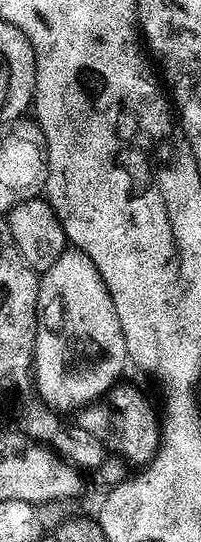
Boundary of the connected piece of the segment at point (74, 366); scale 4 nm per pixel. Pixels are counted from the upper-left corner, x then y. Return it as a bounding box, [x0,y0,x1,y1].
[32,248,128,416]

